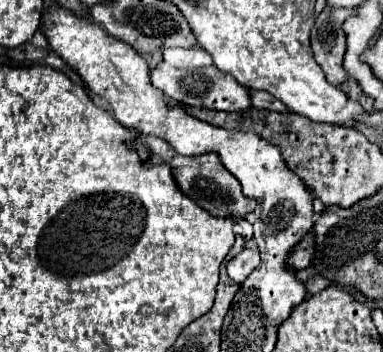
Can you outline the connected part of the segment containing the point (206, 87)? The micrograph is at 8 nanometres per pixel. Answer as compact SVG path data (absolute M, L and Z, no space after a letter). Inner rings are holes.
M158 62L156 68L150 72L150 82L154 88L162 90L168 98L184 106L224 110L224 112L244 112L250 108L248 90L240 86L230 74L220 72L216 66L198 68L198 70L178 70L178 68L166 66L166 62Z

